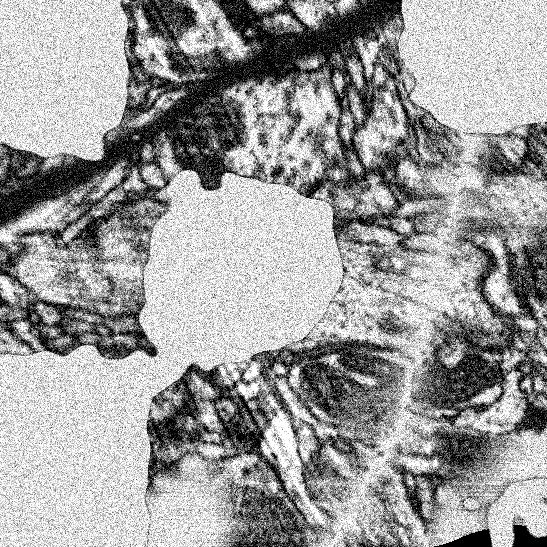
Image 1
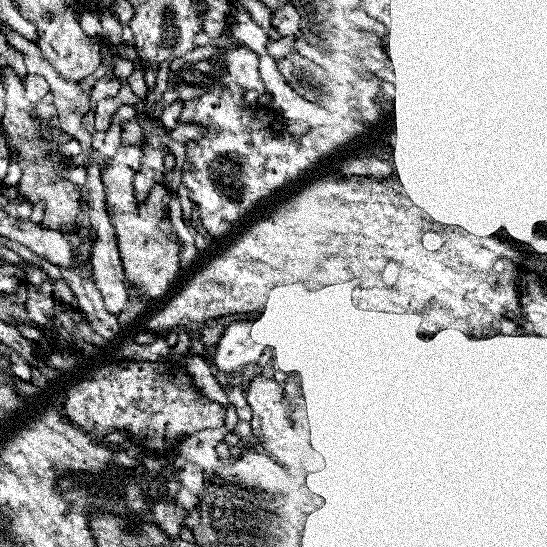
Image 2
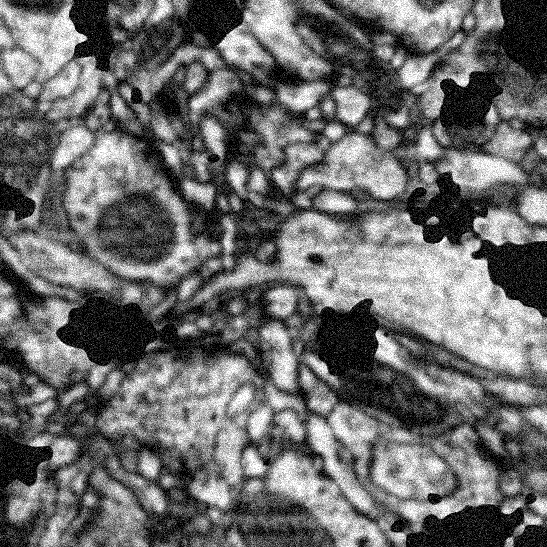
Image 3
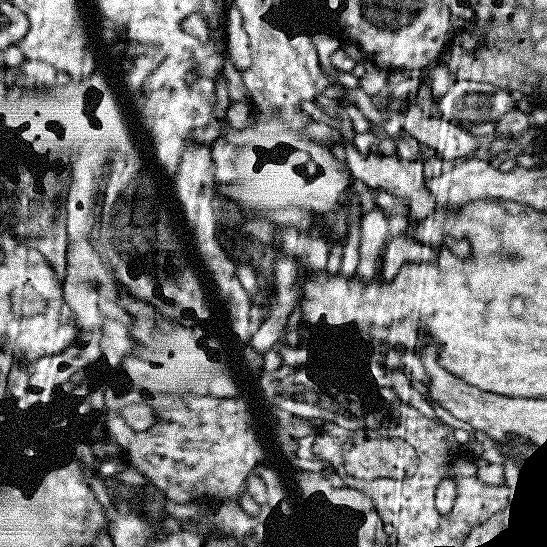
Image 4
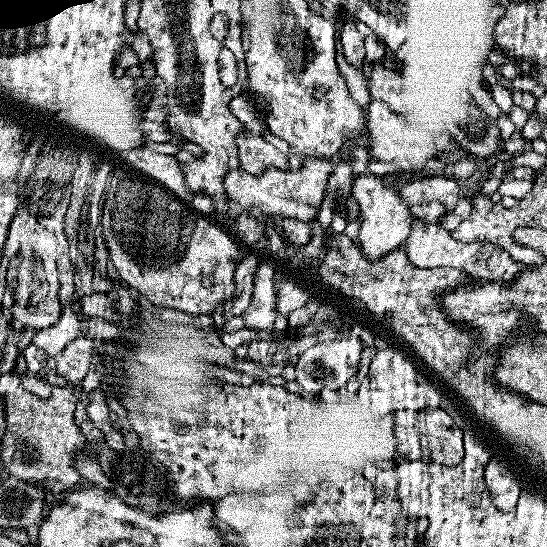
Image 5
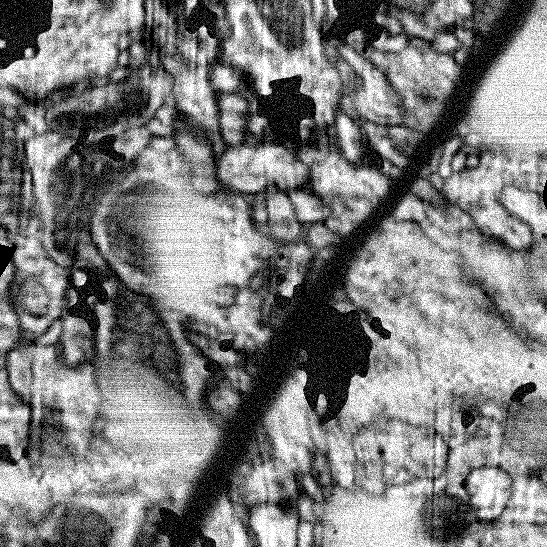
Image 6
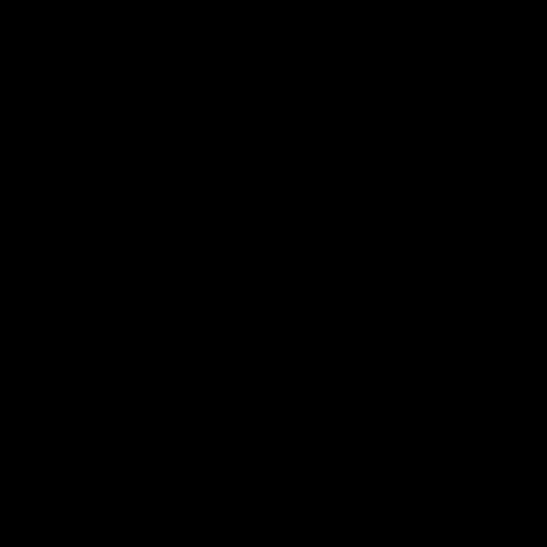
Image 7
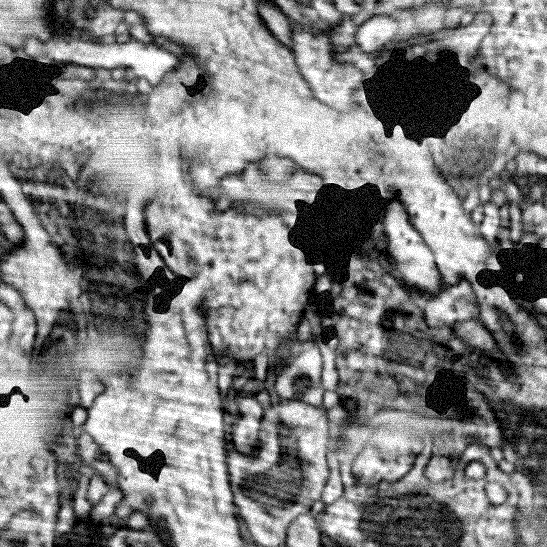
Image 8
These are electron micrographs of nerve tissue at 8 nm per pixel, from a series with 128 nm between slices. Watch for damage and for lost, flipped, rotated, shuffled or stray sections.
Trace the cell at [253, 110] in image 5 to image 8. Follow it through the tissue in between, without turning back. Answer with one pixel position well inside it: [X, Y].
[147, 60]

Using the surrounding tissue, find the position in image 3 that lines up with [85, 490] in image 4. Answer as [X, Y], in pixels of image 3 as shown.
[110, 468]

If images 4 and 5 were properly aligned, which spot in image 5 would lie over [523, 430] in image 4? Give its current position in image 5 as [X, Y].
[543, 462]

